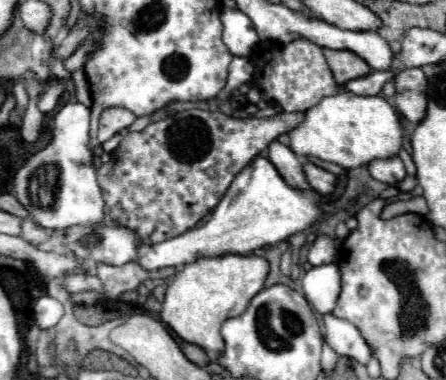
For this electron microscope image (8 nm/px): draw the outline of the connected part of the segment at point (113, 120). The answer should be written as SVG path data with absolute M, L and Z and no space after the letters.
M109 108L101 114L99 120L99 142L103 144L105 140L109 140L111 136L127 130L131 124L135 122L135 114L125 110L125 108Z

